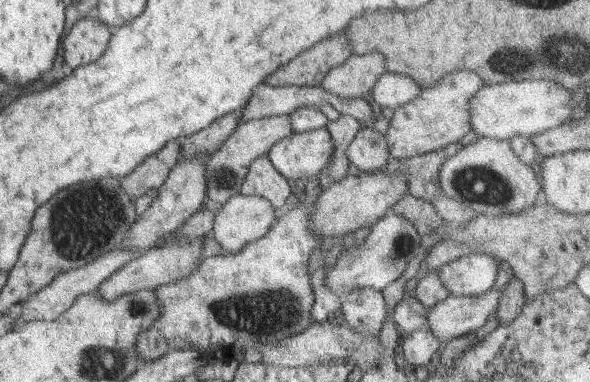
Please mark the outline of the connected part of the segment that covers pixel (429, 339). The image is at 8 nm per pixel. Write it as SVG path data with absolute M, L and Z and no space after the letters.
M425 324L408 333L407 339L401 342L407 366L428 365L434 353L440 347L441 339L433 336L430 326Z

